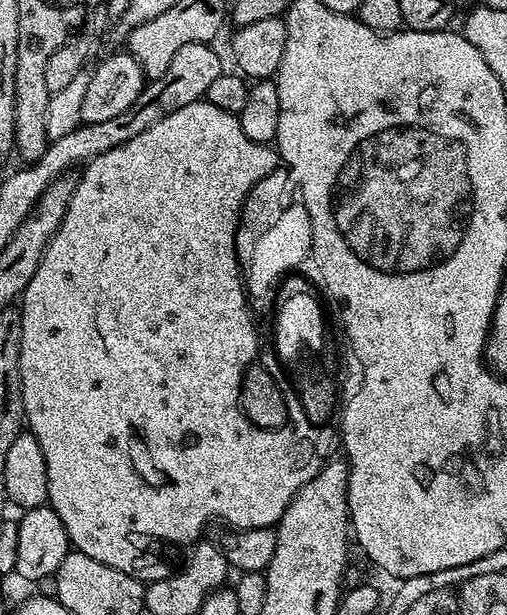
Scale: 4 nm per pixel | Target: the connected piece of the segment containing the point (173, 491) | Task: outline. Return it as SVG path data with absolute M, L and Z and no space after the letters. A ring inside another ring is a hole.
M203 99L190 103L186 107L178 107L178 111L174 111L170 115L158 119L158 123L146 127L146 131L134 135L134 139L130 139L126 143L122 143L118 147L114 147L110 151L98 155L95 159L83 166L82 172L84 174L82 172L79 174L76 190L70 199L70 207L58 227L54 239L50 239L50 243L42 255L42 263L38 263L38 271L34 271L34 279L30 279L30 283L26 287L24 296L18 305L21 315L20 369L24 420L26 422L27 432L34 434L38 439L38 447L42 447L42 459L46 459L46 479L48 480L47 504L56 512L58 519L62 519L62 523L66 527L69 546L75 552L81 553L82 555L90 555L90 559L98 559L98 563L106 563L106 567L115 567L117 571L126 571L126 575L139 577L145 583L157 581L168 576L170 569L169 566L159 565L158 562L151 561L150 558L143 557L140 554L140 549L136 546L136 540L139 537L153 537L156 541L169 541L172 545L189 544L188 546L191 546L193 543L201 540L203 533L200 532L211 521L225 521L226 524L233 525L236 528L230 530L229 533L222 534L218 538L220 550L224 552L224 558L227 559L229 566L233 570L239 571L240 573L264 573L268 568L270 559L274 559L274 547L278 547L278 535L273 527L280 524L282 515L286 511L286 507L290 507L294 495L298 495L298 491L302 487L306 487L306 483L310 483L310 479L314 475L318 475L321 467L312 453L297 453L296 445L290 443L290 439L286 435L260 433L238 411L238 403L240 402L238 382L240 382L242 366L250 363L250 358L253 354L251 343L254 343L255 325L251 321L248 312L245 312L245 301L241 298L241 286L240 280L238 280L238 259L236 258L236 228L240 222L240 208L244 206L246 195L254 187L254 183L258 183L258 179L270 175L270 171L274 171L280 164L280 154L271 144L259 145L250 139L246 139L246 134L242 132L240 118L237 114L222 111L219 107L214 107L211 103Z

